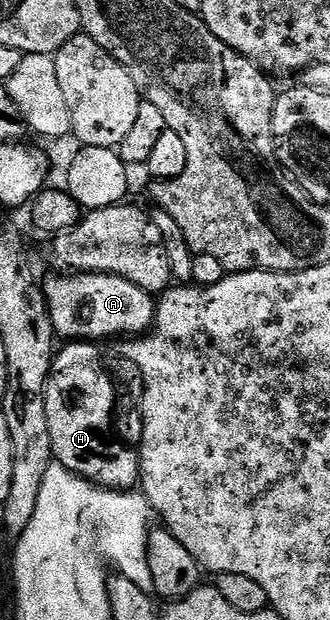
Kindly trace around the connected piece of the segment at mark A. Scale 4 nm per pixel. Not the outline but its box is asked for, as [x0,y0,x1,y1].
[44,272,156,342]

